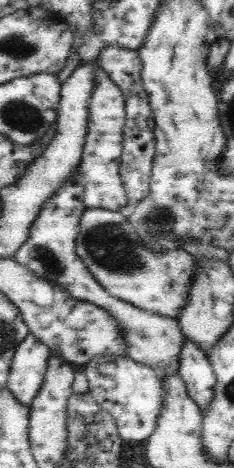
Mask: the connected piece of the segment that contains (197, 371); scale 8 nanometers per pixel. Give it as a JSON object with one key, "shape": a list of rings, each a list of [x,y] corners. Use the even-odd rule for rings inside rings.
{"shape":[[[185,339],[179,354],[178,374],[186,385],[189,397],[199,405],[205,415],[209,401],[213,401],[216,384],[208,356],[195,342]]]}

